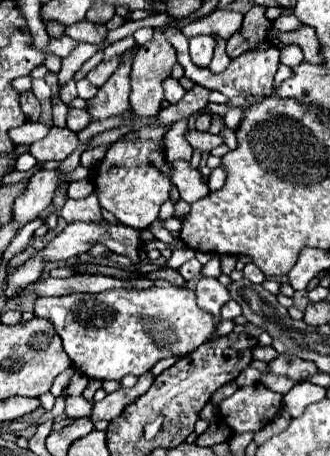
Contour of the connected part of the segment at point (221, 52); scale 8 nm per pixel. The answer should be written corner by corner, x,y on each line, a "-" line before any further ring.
212,35
216,39
216,55
212,57
212,63
208,65
208,69
212,73
222,73
228,65
230,65
230,57
226,55
226,41
220,39
218,35

